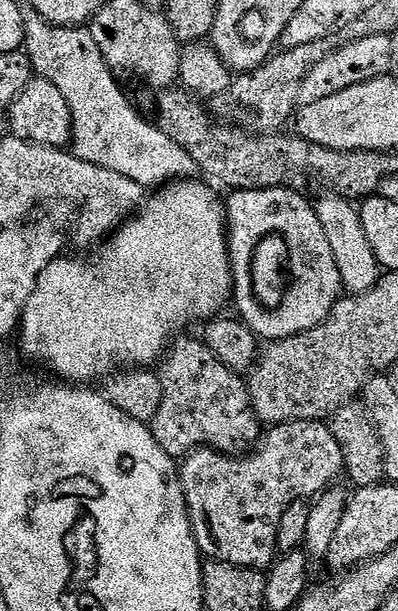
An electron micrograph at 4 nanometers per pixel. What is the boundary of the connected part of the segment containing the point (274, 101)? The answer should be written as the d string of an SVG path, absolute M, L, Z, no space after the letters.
M335 38L314 41L313 44L298 45L297 48L281 50L267 59L261 67L245 71L233 78L232 84L210 103L211 110L221 120L235 125L253 135L269 135L279 132L293 122L298 110L300 86L310 69L325 59L338 46Z

